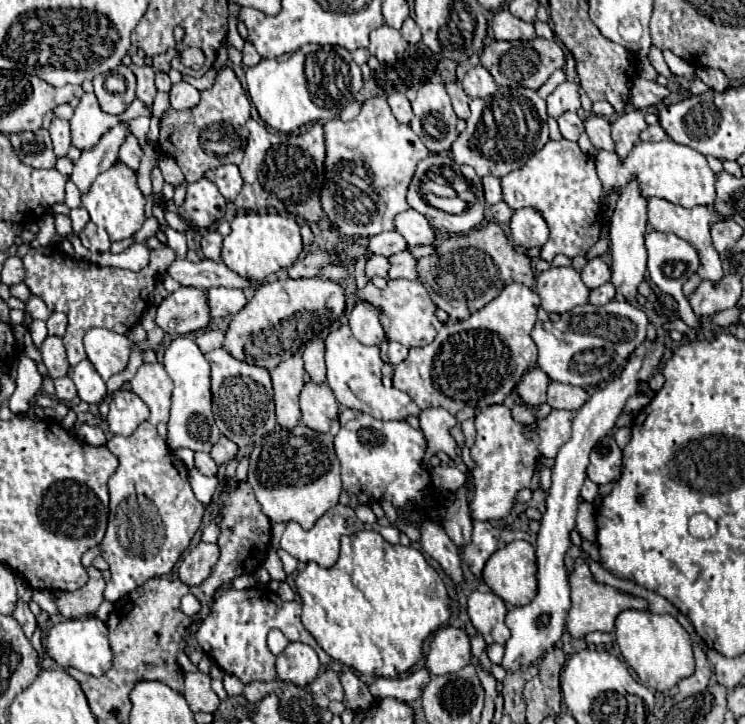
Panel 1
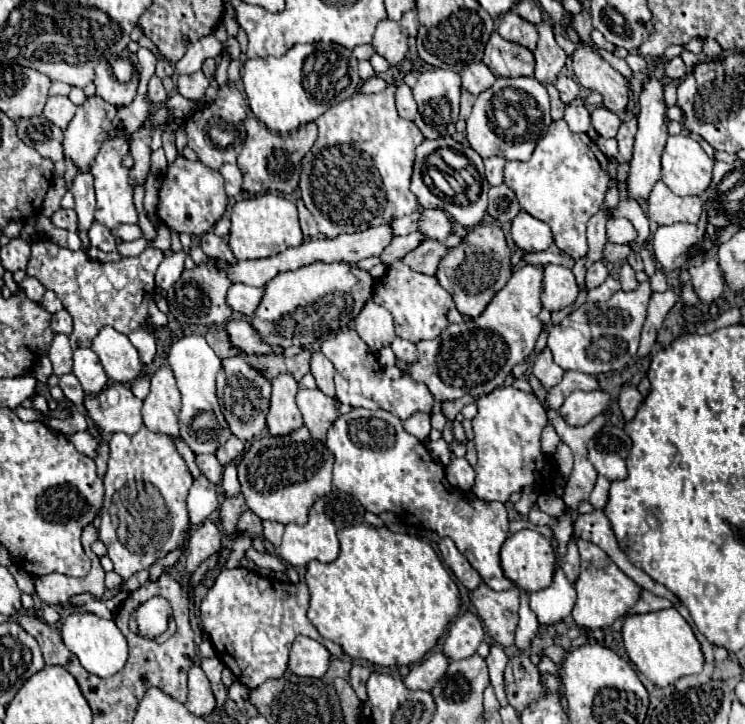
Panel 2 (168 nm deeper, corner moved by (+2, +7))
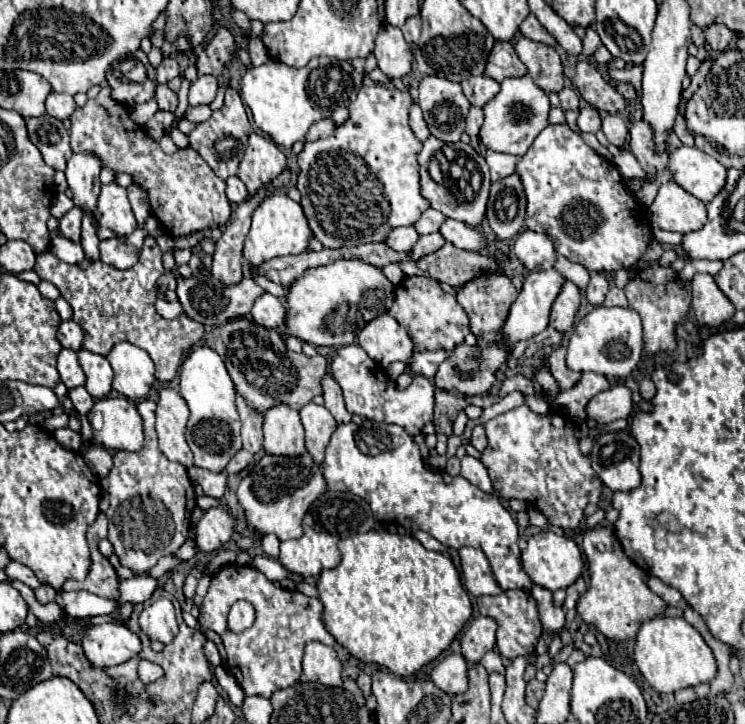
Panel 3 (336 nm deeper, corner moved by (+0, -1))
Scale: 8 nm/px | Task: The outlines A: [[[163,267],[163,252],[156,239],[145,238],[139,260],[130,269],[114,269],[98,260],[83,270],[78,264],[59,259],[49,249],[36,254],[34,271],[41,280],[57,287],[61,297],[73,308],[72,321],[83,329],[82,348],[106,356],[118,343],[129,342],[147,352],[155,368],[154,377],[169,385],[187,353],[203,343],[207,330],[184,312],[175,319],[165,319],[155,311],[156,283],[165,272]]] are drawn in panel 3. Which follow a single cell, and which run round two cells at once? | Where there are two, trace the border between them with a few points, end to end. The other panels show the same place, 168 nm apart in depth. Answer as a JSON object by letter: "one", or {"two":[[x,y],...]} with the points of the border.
{"A":"one"}

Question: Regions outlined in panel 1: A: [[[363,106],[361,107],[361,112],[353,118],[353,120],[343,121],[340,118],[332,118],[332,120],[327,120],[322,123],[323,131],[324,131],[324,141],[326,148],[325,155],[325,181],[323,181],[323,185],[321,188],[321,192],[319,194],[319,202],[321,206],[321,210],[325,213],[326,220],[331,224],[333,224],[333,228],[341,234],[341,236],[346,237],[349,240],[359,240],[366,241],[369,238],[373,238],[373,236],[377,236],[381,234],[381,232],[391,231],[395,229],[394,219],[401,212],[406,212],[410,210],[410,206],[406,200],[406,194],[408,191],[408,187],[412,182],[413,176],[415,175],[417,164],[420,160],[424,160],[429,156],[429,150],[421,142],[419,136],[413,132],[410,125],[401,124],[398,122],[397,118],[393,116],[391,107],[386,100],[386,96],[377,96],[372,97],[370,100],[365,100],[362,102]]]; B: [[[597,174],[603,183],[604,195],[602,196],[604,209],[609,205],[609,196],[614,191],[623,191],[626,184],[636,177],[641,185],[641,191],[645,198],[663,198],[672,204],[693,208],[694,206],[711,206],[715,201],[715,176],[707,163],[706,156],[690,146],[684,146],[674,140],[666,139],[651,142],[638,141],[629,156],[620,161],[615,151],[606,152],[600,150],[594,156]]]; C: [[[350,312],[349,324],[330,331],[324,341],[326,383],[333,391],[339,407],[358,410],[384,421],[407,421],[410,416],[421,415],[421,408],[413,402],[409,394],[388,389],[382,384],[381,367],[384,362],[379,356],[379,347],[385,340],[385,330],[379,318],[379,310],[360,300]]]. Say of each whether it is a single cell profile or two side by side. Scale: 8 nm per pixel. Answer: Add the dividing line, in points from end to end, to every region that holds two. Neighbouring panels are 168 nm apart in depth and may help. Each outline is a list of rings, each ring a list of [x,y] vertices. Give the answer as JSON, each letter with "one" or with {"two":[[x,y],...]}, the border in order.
{"A":"one","B":"one","C":{"two":[[348,325],[352,335],[364,345],[376,345],[378,347]]}}

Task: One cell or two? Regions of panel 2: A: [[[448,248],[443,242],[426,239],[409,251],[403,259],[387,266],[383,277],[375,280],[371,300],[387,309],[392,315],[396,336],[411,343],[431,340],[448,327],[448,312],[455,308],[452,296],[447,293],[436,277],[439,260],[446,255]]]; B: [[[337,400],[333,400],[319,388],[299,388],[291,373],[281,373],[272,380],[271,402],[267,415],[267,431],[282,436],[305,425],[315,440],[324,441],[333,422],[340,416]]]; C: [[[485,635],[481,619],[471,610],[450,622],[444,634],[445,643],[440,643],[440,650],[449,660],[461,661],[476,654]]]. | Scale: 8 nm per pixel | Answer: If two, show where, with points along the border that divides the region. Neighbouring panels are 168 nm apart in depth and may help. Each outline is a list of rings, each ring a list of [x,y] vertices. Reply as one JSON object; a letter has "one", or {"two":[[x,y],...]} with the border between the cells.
{"A":{"two":[[400,259],[412,269],[433,276]]},"B":{"two":[[298,387],[295,394],[295,402],[304,424]]},"C":"one"}

